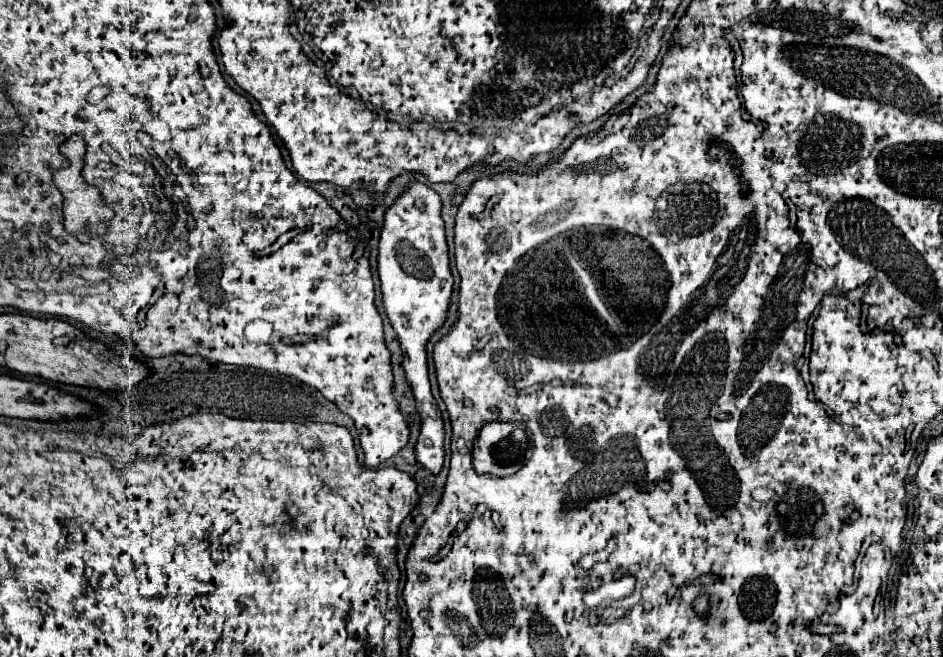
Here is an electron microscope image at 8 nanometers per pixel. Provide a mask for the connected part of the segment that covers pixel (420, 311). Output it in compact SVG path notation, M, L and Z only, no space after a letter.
M412 182L408 192L402 194L386 212L384 230L380 236L378 274L382 282L384 308L390 324L398 334L400 348L404 352L406 378L412 384L418 414L422 418L422 430L416 444L416 460L438 476L444 466L444 422L440 414L430 412L430 408L434 408L434 398L428 380L426 344L432 334L446 322L454 278L448 266L448 246L444 236L444 220L440 216L440 196L428 186Z

